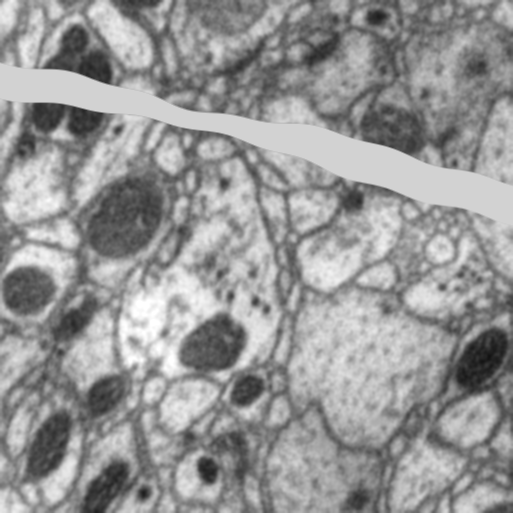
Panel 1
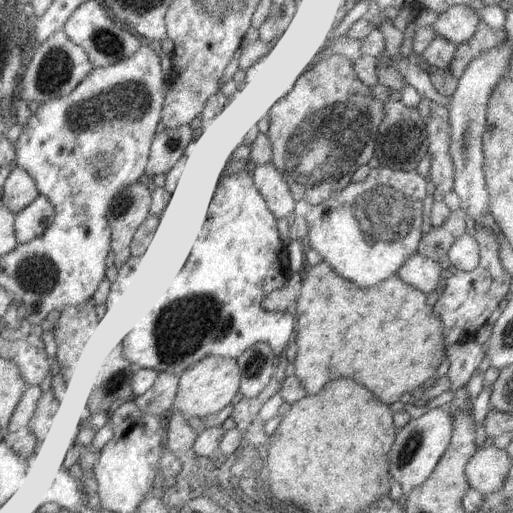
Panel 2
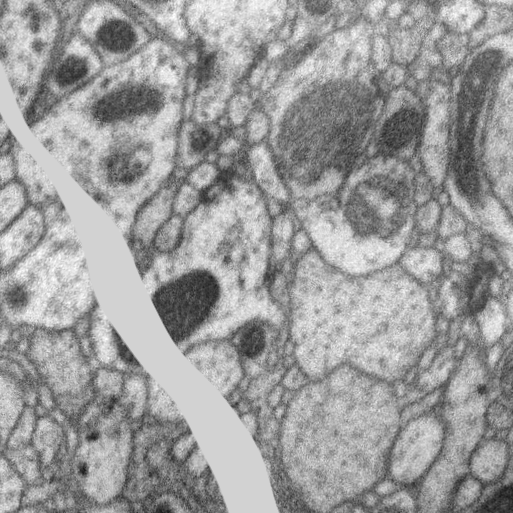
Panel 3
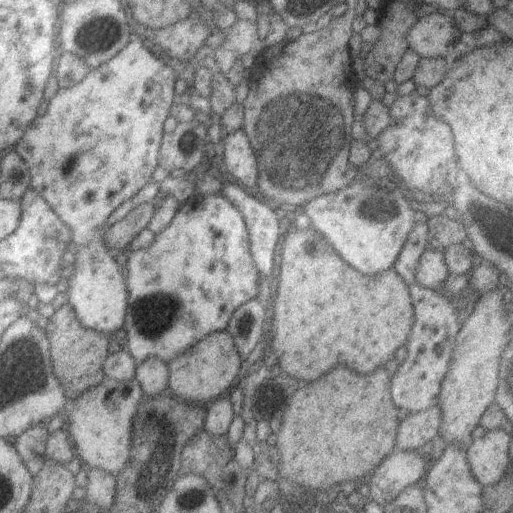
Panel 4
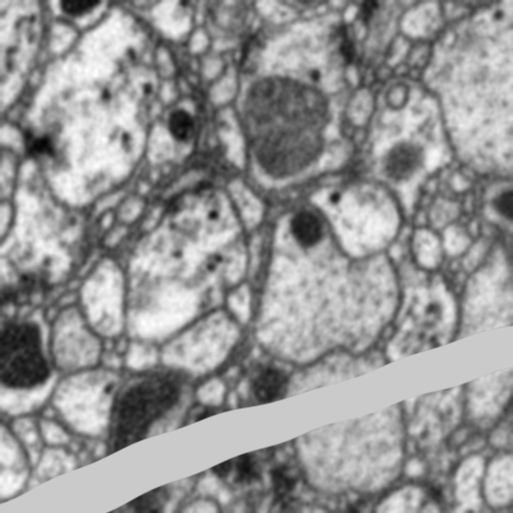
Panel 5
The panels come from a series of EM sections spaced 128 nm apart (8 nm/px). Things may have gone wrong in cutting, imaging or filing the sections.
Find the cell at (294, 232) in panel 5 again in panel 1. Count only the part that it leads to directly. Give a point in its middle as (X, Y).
(359, 354)

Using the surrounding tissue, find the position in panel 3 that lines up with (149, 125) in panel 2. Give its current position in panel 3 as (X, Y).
(172, 125)

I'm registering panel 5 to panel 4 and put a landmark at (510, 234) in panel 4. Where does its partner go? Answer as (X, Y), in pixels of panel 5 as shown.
(502, 209)

